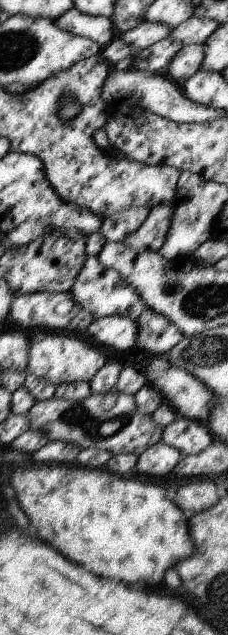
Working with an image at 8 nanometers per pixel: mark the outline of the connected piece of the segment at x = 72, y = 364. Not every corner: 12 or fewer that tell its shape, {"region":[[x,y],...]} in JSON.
{"region":[[30,332],[27,374],[90,383],[110,353],[72,332]]}

